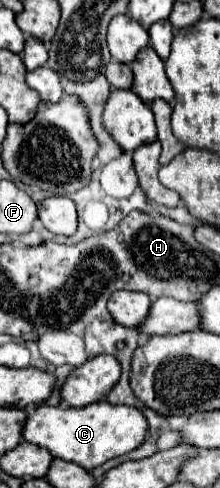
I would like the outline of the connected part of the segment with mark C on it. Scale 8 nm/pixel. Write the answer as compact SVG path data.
M98 401L78 409L62 405L38 405L32 415L28 413L28 419L22 429L22 439L48 449L52 457L78 463L80 467L90 471L106 463L108 459L126 455L128 451L136 449L146 439L146 431L148 423L138 409Z

